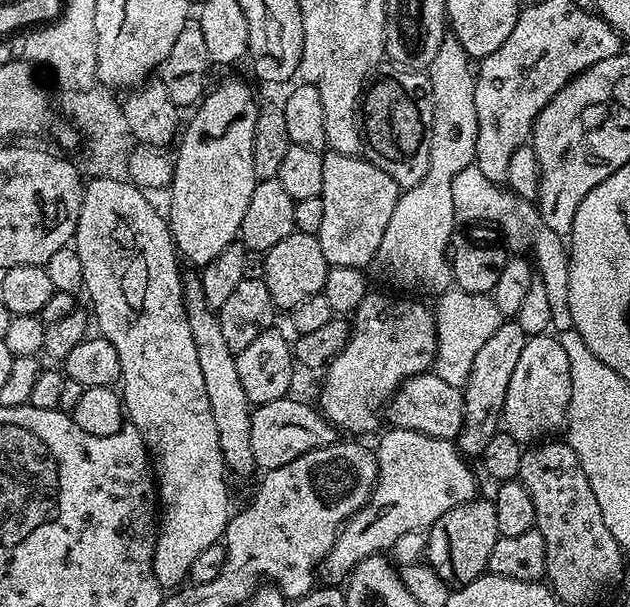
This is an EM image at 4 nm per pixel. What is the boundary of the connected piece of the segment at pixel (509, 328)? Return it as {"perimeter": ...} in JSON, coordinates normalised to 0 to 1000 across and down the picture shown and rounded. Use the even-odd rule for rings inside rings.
{"perimeter":[[[800,529],[775,562],[768,562],[756,595],[749,598],[749,614],[743,614],[740,634],[733,639],[737,654],[737,700],[729,712],[724,735],[741,753],[763,751],[768,733],[794,708],[794,692],[802,674],[802,649],[817,613],[819,598],[830,580],[837,552],[821,529]]]}

